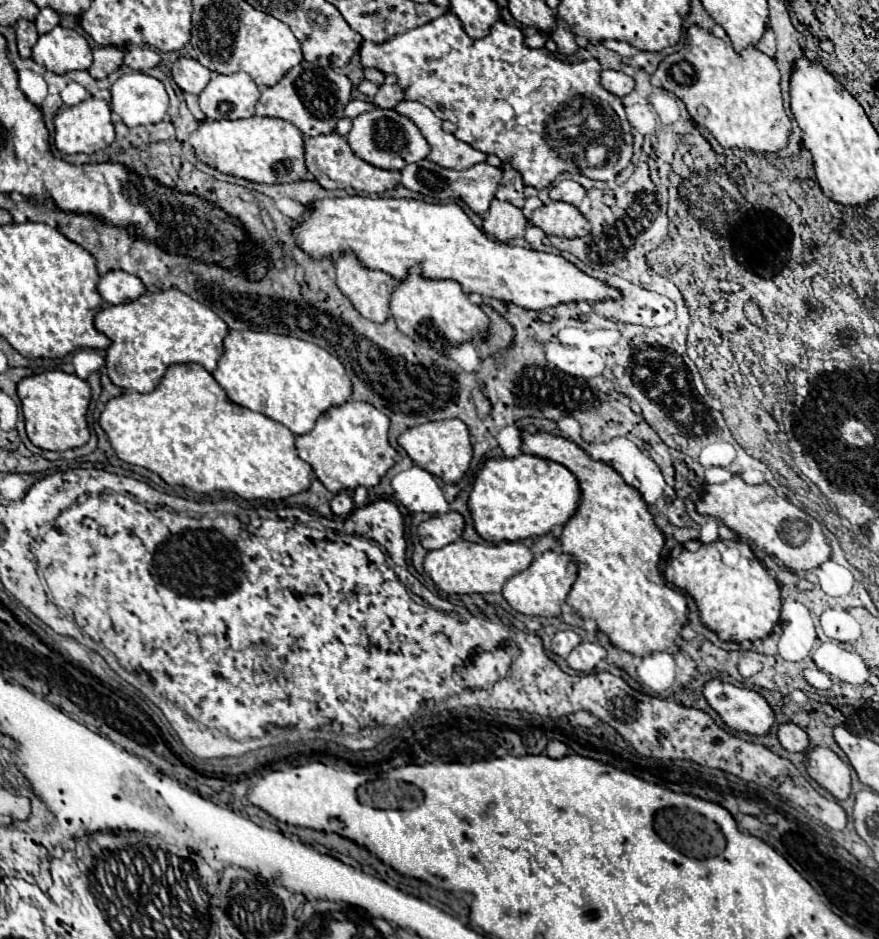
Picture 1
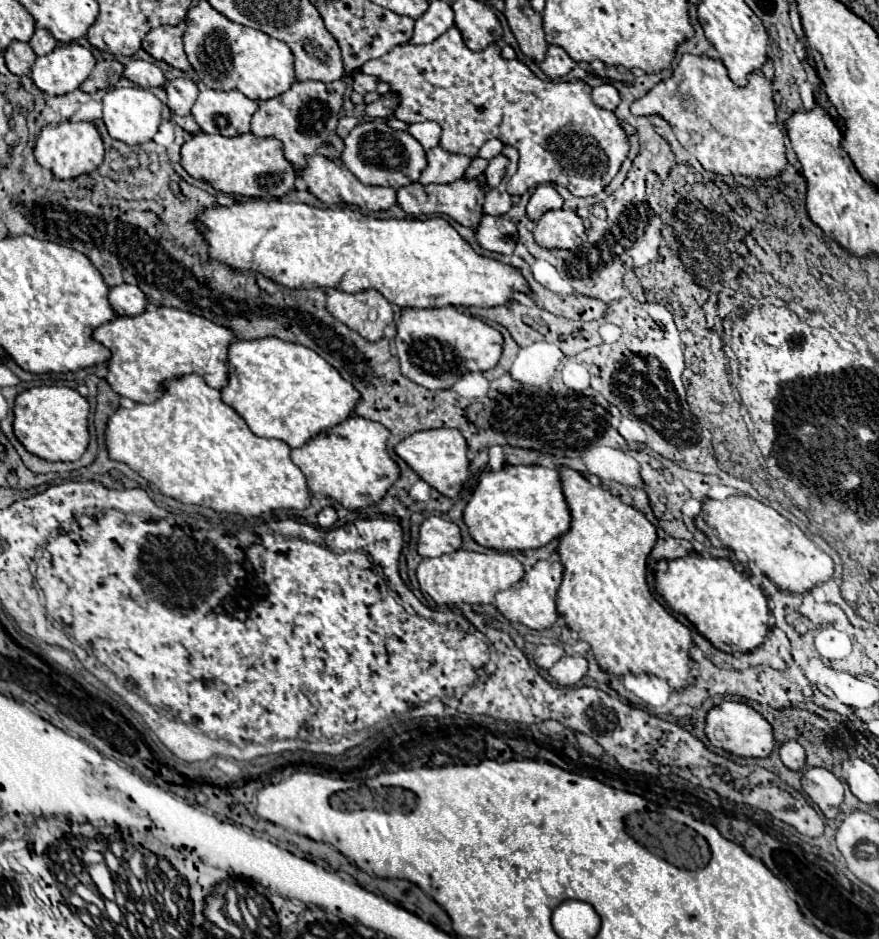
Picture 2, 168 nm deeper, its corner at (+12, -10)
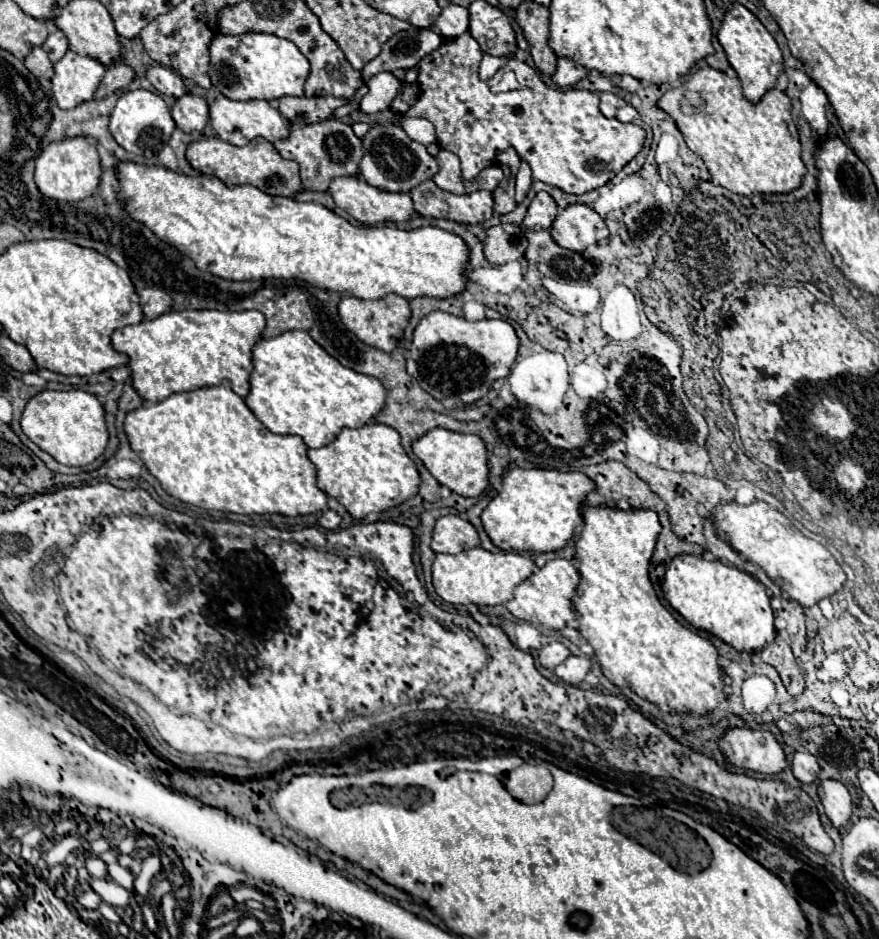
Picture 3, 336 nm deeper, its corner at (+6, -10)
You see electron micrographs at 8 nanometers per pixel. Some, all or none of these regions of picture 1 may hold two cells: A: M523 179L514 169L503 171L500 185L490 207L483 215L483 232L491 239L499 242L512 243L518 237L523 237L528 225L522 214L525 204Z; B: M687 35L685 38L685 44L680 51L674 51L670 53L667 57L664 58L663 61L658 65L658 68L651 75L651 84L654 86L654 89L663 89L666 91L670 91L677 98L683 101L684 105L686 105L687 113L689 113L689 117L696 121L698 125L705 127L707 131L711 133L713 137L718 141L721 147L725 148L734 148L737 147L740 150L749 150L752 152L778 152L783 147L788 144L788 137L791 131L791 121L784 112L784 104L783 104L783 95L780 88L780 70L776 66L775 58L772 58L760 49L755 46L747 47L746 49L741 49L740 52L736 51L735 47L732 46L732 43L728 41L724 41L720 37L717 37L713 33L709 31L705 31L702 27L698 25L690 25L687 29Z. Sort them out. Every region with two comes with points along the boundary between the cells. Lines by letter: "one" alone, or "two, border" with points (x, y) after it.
A: two, border (495, 198), (506, 200), (519, 209)
B: one

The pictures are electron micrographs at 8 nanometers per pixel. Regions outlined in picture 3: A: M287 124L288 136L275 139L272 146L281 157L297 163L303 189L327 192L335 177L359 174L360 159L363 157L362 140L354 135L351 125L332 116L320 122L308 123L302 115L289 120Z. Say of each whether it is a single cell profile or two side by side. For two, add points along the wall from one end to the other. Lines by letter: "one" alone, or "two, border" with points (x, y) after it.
A: one

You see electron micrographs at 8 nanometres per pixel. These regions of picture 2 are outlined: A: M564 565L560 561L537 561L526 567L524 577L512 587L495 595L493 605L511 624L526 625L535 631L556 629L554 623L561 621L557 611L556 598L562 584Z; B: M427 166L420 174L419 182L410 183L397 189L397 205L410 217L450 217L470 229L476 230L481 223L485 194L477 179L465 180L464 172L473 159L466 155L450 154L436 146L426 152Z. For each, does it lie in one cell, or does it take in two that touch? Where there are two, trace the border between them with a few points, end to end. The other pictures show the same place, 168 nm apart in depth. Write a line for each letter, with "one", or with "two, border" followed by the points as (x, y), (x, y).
A: one
B: two, border (463, 178), (447, 183), (423, 184), (419, 182)

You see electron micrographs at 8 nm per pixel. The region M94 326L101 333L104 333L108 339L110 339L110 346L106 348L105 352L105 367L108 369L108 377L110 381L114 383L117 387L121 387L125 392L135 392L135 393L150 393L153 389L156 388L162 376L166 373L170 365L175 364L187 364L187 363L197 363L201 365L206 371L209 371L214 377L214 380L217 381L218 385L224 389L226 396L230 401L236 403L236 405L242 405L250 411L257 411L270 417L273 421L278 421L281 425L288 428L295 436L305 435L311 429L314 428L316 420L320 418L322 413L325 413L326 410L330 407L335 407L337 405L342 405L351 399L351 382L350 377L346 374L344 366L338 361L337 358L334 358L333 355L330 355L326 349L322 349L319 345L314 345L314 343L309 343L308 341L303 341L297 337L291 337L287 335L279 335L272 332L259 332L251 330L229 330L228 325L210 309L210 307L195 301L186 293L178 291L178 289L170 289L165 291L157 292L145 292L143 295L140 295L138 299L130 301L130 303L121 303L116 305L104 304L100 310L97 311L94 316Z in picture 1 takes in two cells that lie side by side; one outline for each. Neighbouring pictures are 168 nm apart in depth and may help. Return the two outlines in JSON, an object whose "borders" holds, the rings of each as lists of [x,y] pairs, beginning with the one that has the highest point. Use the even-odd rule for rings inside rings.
{"borders":[[[[170,289],[157,292],[145,292],[143,293],[143,295],[140,295],[138,299],[130,301],[130,303],[121,303],[116,305],[104,304],[104,306],[102,306],[101,309],[98,310],[96,315],[94,316],[94,326],[96,326],[96,329],[98,329],[98,331],[104,333],[104,335],[106,335],[106,337],[108,337],[111,342],[110,346],[105,350],[105,367],[106,369],[108,369],[107,372],[110,381],[112,381],[112,383],[114,383],[114,385],[116,385],[117,387],[121,387],[121,389],[123,389],[125,392],[135,392],[142,394],[150,393],[153,391],[153,389],[156,388],[158,383],[160,383],[162,376],[166,373],[170,365],[197,363],[197,365],[201,365],[201,367],[212,374],[217,368],[218,358],[220,358],[220,356],[222,356],[222,353],[224,352],[223,339],[229,331],[228,325],[226,325],[226,323],[224,323],[224,321],[222,321],[222,319],[220,319],[220,317],[218,317],[218,315],[216,315],[216,313],[214,313],[214,311],[212,311],[210,307],[203,305],[198,301],[195,301],[194,299],[192,299],[192,297],[186,295],[186,293],[178,291],[178,289]]],[[[229,330],[223,339],[223,346],[224,352],[218,358],[212,377],[224,389],[228,399],[236,405],[242,405],[250,411],[257,411],[273,421],[278,421],[295,436],[311,431],[316,420],[330,407],[342,405],[351,399],[350,377],[344,366],[319,345],[272,332]]]]}

